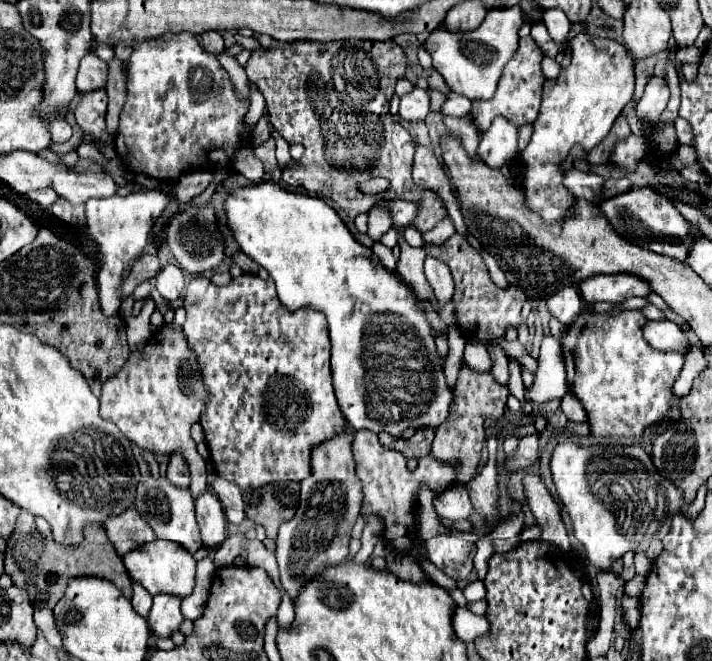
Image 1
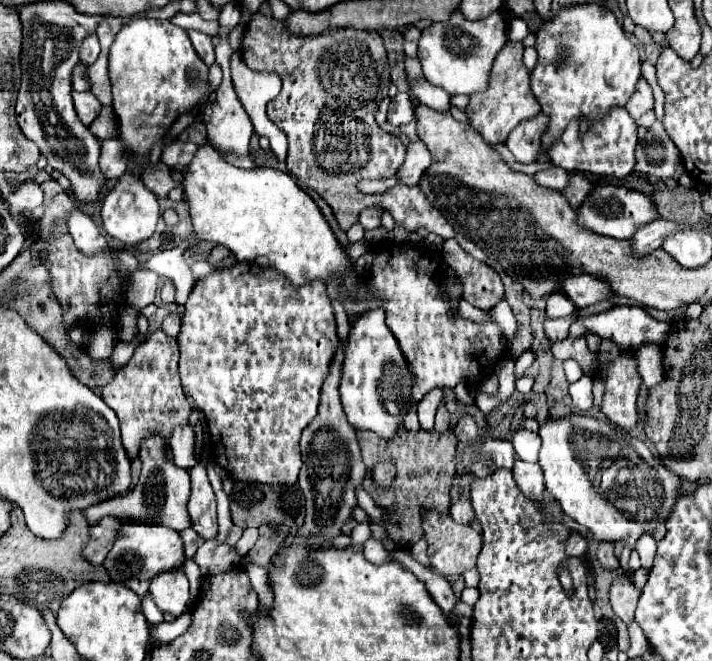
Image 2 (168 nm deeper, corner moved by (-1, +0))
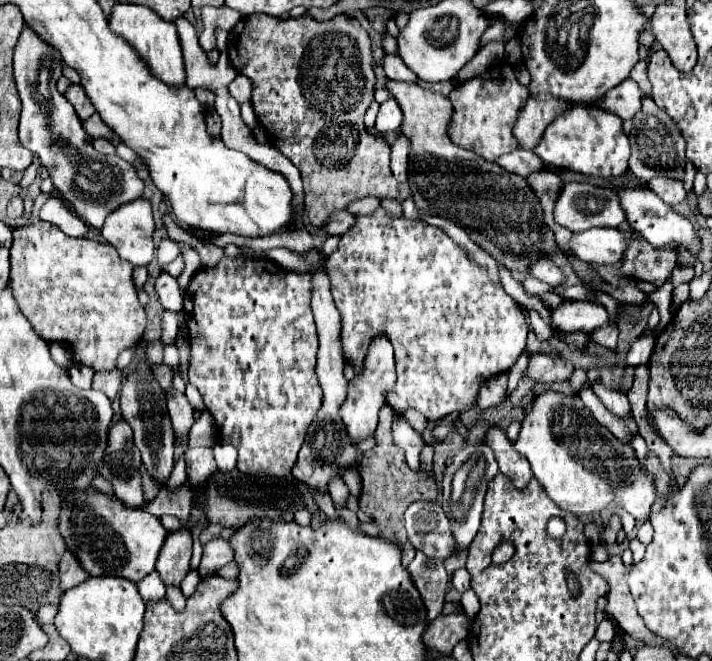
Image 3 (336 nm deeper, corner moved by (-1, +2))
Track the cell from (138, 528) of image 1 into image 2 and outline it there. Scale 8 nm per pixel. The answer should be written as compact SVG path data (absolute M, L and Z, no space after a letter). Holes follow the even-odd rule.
M105 517L101 519L97 525L91 525L91 535L89 535L89 543L85 543L85 561L93 563L93 565L101 565L107 551L113 547L115 543L115 535L119 529L119 521L113 517Z

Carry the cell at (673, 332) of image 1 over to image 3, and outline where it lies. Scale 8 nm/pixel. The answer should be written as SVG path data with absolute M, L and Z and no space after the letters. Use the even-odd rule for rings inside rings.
M565 299L557 309L551 311L553 325L565 333L587 333L591 335L595 329L605 323L613 323L607 307L593 301L569 301Z

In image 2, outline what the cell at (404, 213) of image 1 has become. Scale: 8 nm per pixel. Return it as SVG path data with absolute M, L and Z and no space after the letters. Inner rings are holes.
M369 207L369 209L361 211L361 215L359 215L359 225L361 225L365 231L377 229L379 223L381 223L381 213L383 213L383 209L377 209L377 207Z

